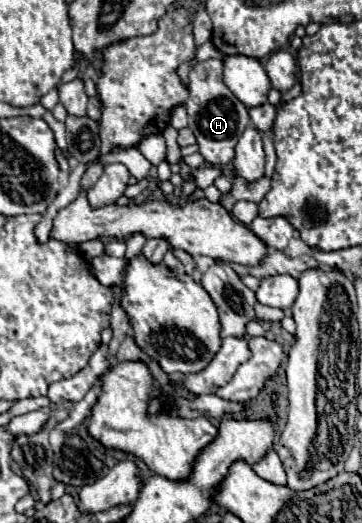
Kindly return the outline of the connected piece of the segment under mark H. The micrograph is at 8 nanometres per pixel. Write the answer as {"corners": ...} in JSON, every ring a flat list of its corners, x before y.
{"corners":[[209,59,197,63,189,73,189,99,185,103,189,119,187,127,197,139,199,153,213,167,231,165,235,159,237,139,243,135,249,125,247,107,225,87,223,83,223,63,219,59]]}

